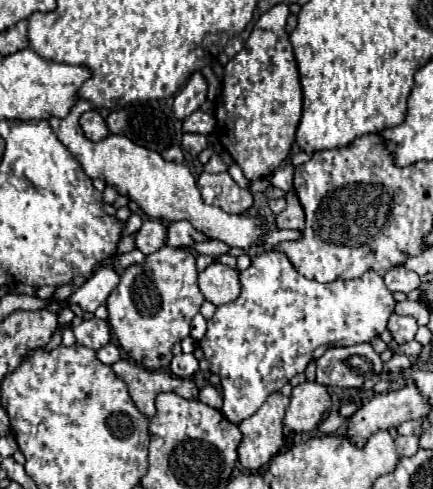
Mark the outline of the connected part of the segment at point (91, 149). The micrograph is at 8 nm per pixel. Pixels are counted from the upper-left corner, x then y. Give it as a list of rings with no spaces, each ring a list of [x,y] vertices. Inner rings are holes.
[[[80,99],[68,117],[48,119],[56,137],[80,161],[80,165],[84,167],[88,177],[102,179],[106,185],[114,187],[120,195],[126,195],[130,201],[138,203],[142,213],[150,219],[164,219],[164,221],[186,219],[192,225],[196,225],[196,229],[204,229],[204,233],[208,233],[208,239],[218,239],[218,241],[226,243],[228,247],[250,249],[254,245],[264,245],[266,231],[268,231],[266,219],[260,215],[258,217],[232,215],[232,213],[222,211],[220,207],[206,205],[200,197],[194,175],[190,173],[190,169],[184,163],[164,161],[160,157],[160,153],[150,151],[146,147],[140,147],[140,145],[132,143],[130,139],[118,137],[118,135],[110,135],[98,143],[88,141],[82,135],[78,119],[80,119],[81,114],[92,109],[93,106],[88,99]]]

